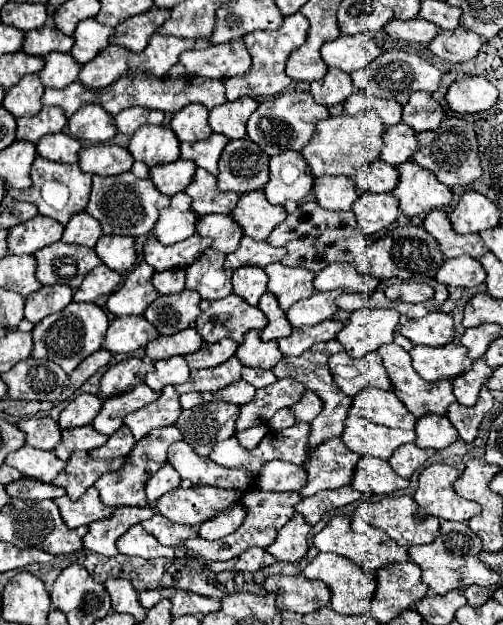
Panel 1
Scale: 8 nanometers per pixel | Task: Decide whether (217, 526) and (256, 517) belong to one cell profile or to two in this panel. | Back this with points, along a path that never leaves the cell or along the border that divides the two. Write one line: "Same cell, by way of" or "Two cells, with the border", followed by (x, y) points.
Two cells, with the border (198, 536), (210, 541), (217, 541), (239, 529), (245, 521), (247, 513), (247, 507), (243, 504), (243, 498)

